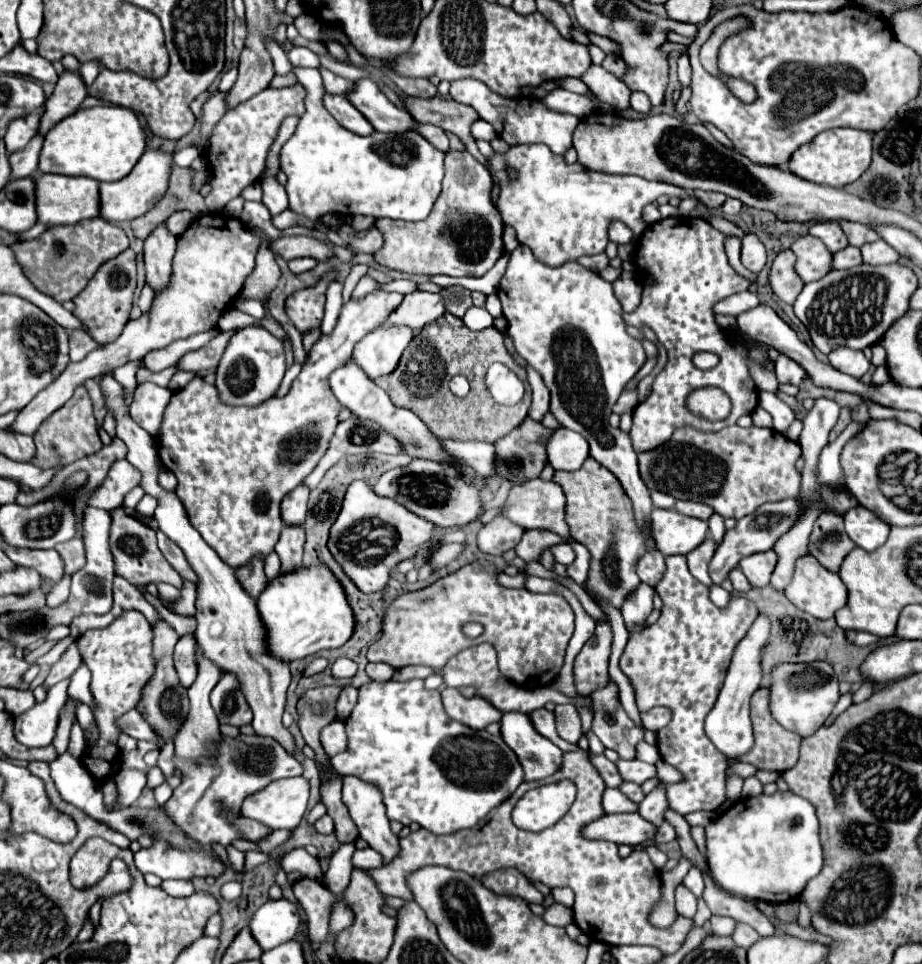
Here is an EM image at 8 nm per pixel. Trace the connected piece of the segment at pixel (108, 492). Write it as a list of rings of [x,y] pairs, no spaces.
[[[116,460],[108,470],[106,480],[94,490],[94,494],[86,500],[86,504],[104,510],[118,508],[122,506],[124,496],[140,484],[140,478],[142,474],[136,472],[136,468],[128,460]]]

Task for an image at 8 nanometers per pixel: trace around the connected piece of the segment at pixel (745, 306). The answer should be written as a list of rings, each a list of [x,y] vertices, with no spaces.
[[[746,290],[741,293],[731,295],[730,297],[718,302],[713,310],[715,314],[738,316],[746,310],[752,309],[760,304],[755,292]]]

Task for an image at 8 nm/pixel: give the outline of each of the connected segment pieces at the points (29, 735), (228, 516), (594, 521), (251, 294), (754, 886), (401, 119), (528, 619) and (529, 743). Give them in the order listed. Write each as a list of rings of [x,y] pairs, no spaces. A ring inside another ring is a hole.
[[[70,678],[60,680],[48,690],[48,696],[44,702],[36,704],[28,712],[16,716],[14,722],[14,734],[16,738],[26,746],[48,746],[52,744],[52,738],[56,734],[58,726],[58,714],[62,706],[68,700],[68,684]]]
[[[374,290],[364,300],[350,300],[344,304],[334,330],[328,336],[322,334],[320,340],[310,348],[306,364],[284,398],[270,398],[258,406],[228,406],[222,404],[216,386],[204,382],[202,376],[194,376],[182,390],[172,394],[172,400],[164,412],[164,424],[160,428],[160,462],[178,480],[174,492],[180,498],[190,524],[232,568],[246,564],[254,556],[266,558],[274,550],[284,526],[280,518],[282,498],[316,468],[338,426],[342,406],[330,392],[330,372],[342,366],[352,356],[354,344],[370,330],[378,328],[400,306],[400,302],[402,294]]]
[[[588,458],[576,472],[556,472],[554,482],[562,486],[568,500],[566,522],[570,526],[570,536],[582,542],[592,554],[590,588],[620,608],[622,600],[640,584],[636,564],[646,552],[642,534],[634,524],[630,498],[622,492],[616,476],[594,458]]]
[[[248,226],[248,229],[256,234],[260,240],[260,250],[258,250],[258,256],[256,256],[256,268],[254,272],[248,276],[244,288],[242,288],[242,296],[248,296],[248,298],[266,298],[274,284],[278,282],[278,264],[274,260],[274,254],[270,250],[270,239],[260,229],[252,226]]]
[[[776,790],[772,796],[760,794],[754,798],[742,798],[706,826],[706,856],[712,876],[724,890],[772,904],[790,902],[822,868],[822,848],[814,806],[790,790]]]
[[[372,80],[356,82],[356,90],[348,94],[348,100],[370,120],[378,132],[408,132],[416,130],[412,116],[396,108]]]
[[[482,560],[480,564],[468,564],[458,572],[436,580],[428,588],[408,592],[396,598],[386,612],[386,620],[382,622],[382,640],[370,646],[368,660],[386,662],[396,670],[410,664],[420,664],[430,666],[438,674],[438,670],[446,666],[446,660],[456,656],[460,650],[466,650],[482,642],[490,642],[498,652],[498,666],[502,676],[506,676],[512,684],[522,688],[542,688],[560,674],[560,668],[564,664],[564,652],[568,640],[572,638],[572,632],[574,632],[574,612],[562,594],[556,592],[532,594],[526,588],[502,588],[496,584],[494,568]],[[464,622],[480,622],[484,626],[482,636],[474,640],[466,638],[460,630]]]
[[[504,712],[500,724],[504,742],[514,750],[524,770],[524,782],[542,780],[560,770],[564,752],[534,730],[528,714]]]

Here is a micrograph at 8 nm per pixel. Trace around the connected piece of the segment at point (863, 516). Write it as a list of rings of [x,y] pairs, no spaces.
[[[854,506],[842,516],[850,540],[868,552],[880,548],[890,534],[888,524],[882,524],[882,520],[874,518],[874,514],[862,506]]]

